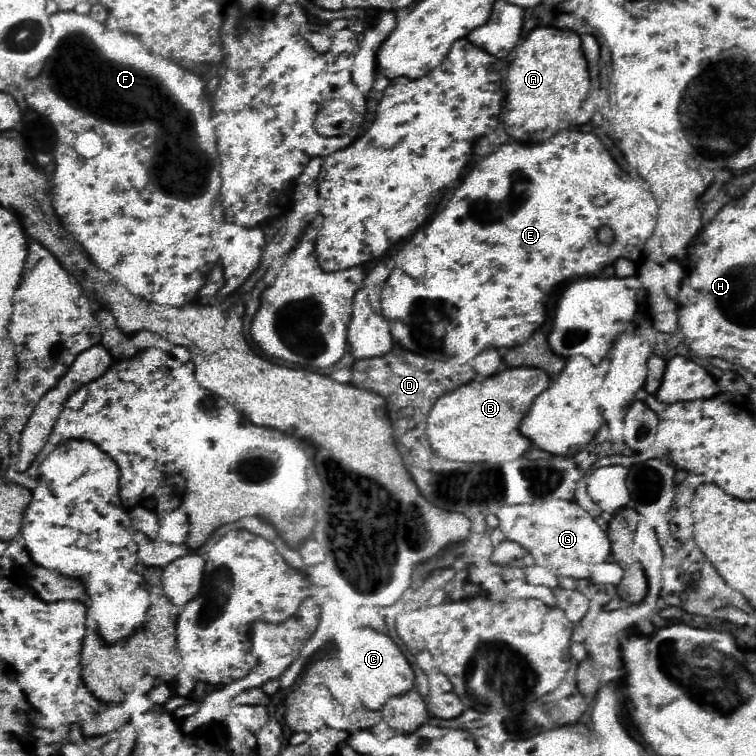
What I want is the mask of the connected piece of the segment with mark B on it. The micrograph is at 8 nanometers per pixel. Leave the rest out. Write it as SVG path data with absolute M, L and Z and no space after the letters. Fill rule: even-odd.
M504 368L484 380L470 380L436 398L426 416L426 438L430 448L448 460L500 464L520 458L530 442L520 436L518 424L524 410L548 386L548 374L540 368Z

